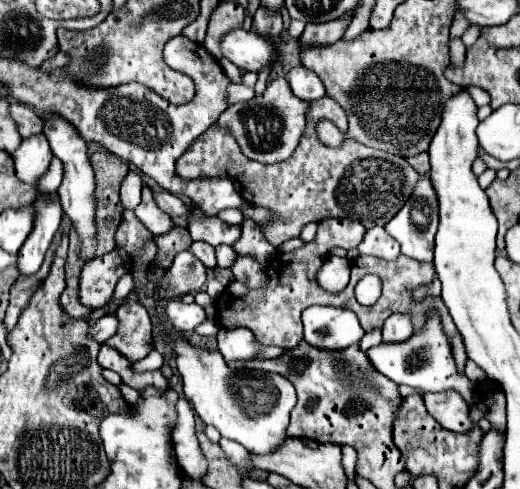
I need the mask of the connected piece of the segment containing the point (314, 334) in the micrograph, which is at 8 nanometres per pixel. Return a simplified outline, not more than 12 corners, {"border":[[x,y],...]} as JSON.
{"border":[[307,308],[311,346],[343,350],[365,334],[351,310]]}

